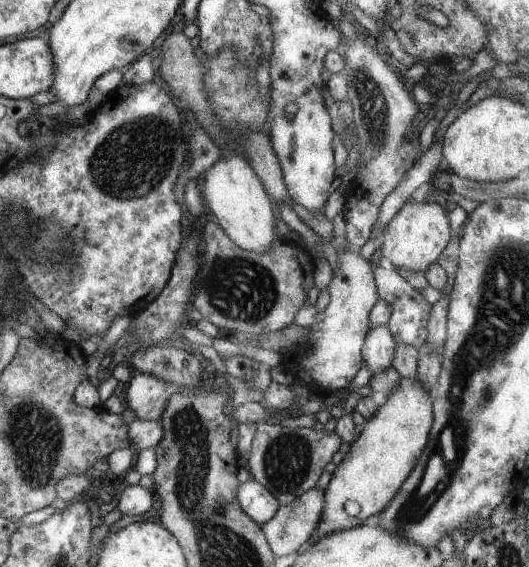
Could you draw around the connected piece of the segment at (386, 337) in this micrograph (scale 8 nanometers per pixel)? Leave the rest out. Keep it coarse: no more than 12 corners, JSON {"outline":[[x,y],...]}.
{"outline":[[387,326],[369,328],[362,355],[371,376],[392,366]]}

